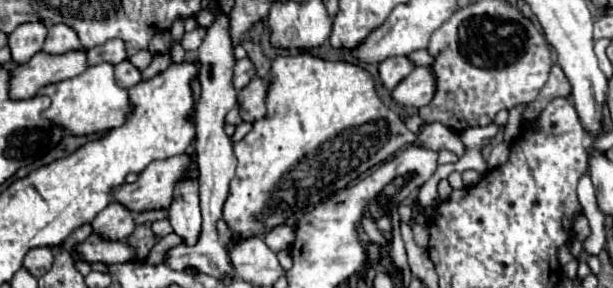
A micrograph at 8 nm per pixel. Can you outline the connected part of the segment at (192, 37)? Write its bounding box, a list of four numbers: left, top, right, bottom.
[183,26,205,52]

